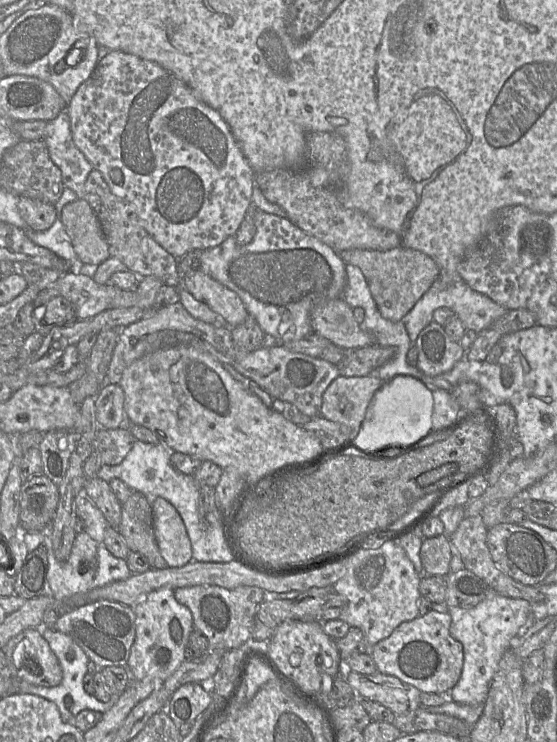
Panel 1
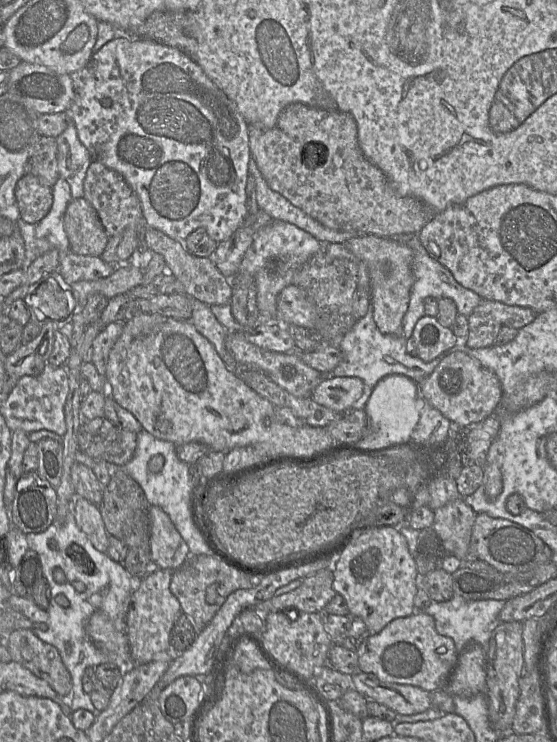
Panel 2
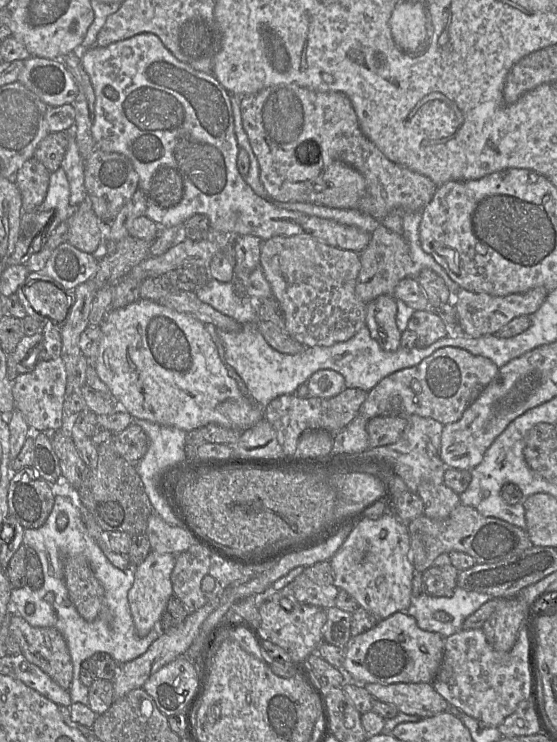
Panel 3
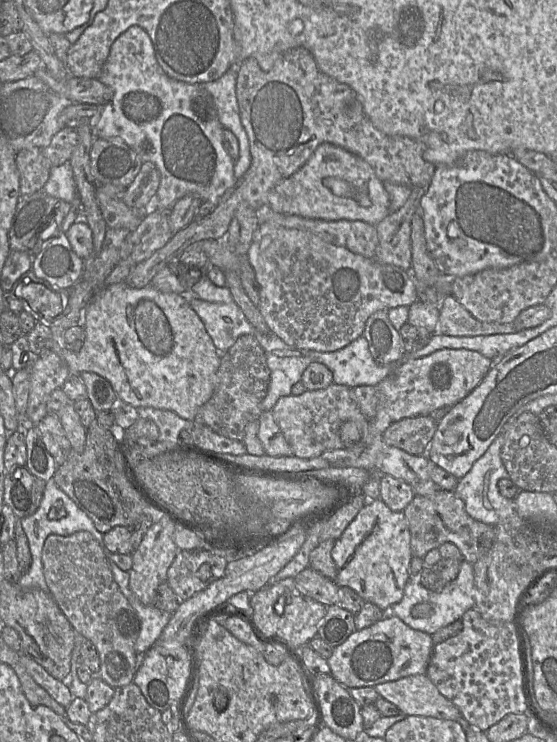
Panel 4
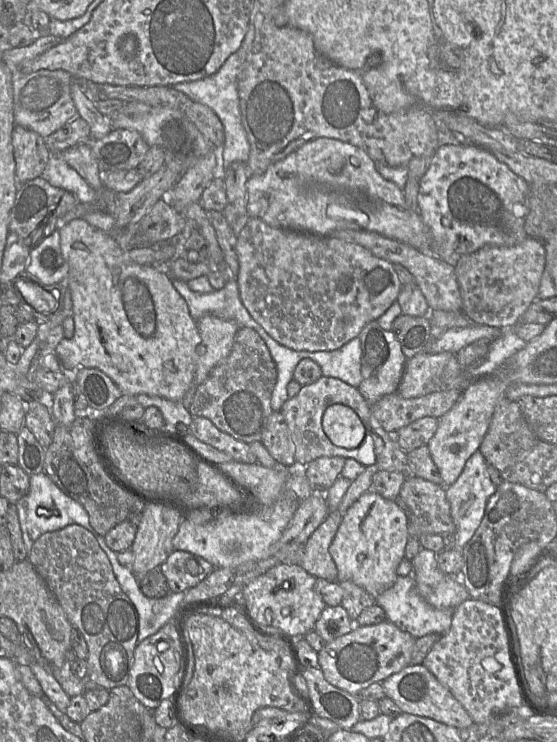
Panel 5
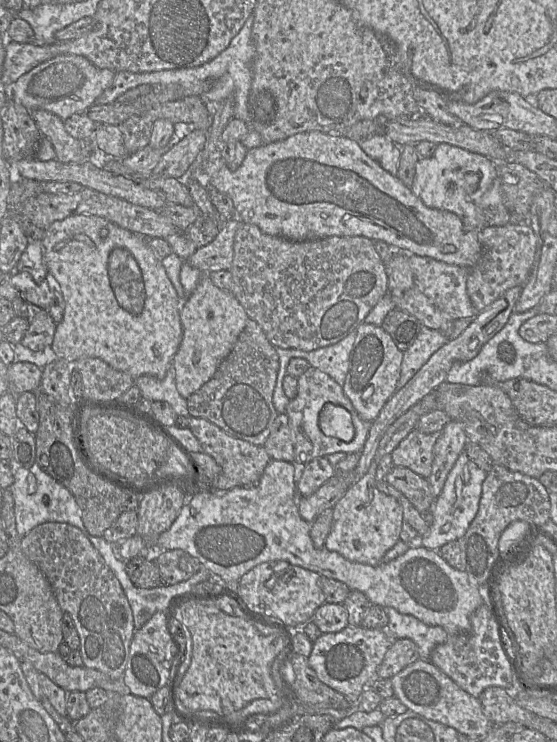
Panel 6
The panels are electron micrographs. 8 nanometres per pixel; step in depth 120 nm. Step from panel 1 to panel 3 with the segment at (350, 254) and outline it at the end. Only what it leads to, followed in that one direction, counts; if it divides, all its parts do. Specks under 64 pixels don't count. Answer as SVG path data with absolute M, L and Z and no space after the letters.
M385 294L367 304L366 323L371 337L387 352L400 348L401 332L396 323L397 300Z

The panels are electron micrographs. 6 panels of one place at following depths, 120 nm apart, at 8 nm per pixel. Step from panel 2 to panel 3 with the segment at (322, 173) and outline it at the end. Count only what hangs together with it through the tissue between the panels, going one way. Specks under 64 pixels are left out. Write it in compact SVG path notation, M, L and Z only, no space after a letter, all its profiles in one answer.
M284 84L278 86L271 86L265 88L255 94L240 97L240 109L242 116L243 127L248 136L251 149L257 158L260 170L260 180L272 202L309 202L310 195L313 191L314 184L323 171L334 161L341 161L362 174L366 182L366 191L364 196L360 199L356 210L363 214L369 215L379 221L382 221L392 211L413 211L422 213L423 209L432 200L437 185L428 177L417 173L405 166L397 164L389 160L361 131L356 112L350 99L341 92L318 92L296 84Z

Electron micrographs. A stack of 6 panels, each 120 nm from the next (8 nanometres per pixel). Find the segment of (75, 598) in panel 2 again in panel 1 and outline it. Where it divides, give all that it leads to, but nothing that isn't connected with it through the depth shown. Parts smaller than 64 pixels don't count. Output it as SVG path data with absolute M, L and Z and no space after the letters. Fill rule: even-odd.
M78 531L72 545L69 558L60 562L55 557L52 542L48 532L23 532L28 553L40 546L44 546L47 552L48 570L47 580L51 595L60 604L67 603L76 595L83 595L95 588L103 587L110 583L125 580L132 574L127 566L126 559L114 557L105 547L104 543L93 540L86 532ZM44 624L36 629L38 629L43 638L49 643L51 650L56 655L63 672L63 678L61 683L55 687L37 686L20 681L17 685L17 693L33 694L54 702L59 709L63 722L72 725L74 725L75 716L82 710L93 710L100 713L108 711L114 705L118 697L112 696L110 701L101 702L95 696L86 693L83 686L83 679L87 674L87 666L90 660L81 647L77 645L69 635L57 630L51 630Z

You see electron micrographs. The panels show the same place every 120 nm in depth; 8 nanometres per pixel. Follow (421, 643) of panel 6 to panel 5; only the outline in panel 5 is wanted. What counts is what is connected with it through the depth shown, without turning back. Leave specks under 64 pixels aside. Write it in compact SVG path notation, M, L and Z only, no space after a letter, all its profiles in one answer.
M413 571L407 576L398 576L393 587L375 598L375 603L385 611L386 620L415 639L432 633L440 636L446 635L452 624L454 610L437 609L428 604L418 593Z

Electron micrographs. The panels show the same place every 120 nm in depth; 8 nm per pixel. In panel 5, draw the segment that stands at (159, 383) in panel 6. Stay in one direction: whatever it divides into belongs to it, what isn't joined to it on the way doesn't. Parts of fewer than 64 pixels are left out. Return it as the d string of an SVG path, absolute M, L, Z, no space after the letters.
M138 394L135 396L138 403L145 409L150 406L157 407L164 418L164 429L162 435L165 437L172 437L176 435L176 425L183 423L190 426L192 422L192 415L181 401L171 401L157 396L149 396L146 394Z

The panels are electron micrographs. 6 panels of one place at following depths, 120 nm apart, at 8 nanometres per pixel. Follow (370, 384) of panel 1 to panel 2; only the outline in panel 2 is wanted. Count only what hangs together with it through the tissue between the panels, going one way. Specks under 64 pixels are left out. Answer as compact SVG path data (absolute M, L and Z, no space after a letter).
M326 376L315 388L312 399L339 413L352 409L365 409L363 395L365 385L357 377Z

